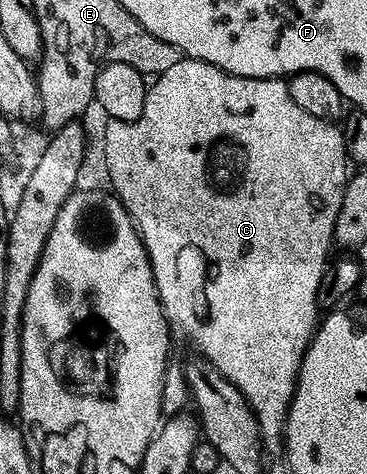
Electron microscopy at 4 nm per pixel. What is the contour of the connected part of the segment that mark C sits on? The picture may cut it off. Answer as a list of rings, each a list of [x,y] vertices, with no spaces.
[[[184,58],[180,62],[176,62],[176,66],[172,66],[168,70],[164,70],[146,89],[146,101],[144,102],[144,110],[140,114],[140,118],[135,120],[112,120],[107,119],[106,123],[106,168],[110,171],[110,184],[115,196],[121,200],[122,205],[128,210],[128,214],[134,219],[134,224],[138,227],[138,235],[142,237],[142,245],[146,247],[146,257],[150,259],[150,269],[154,272],[154,282],[158,291],[158,300],[162,304],[162,313],[166,315],[166,319],[171,329],[183,332],[196,347],[199,348],[201,355],[211,364],[216,371],[221,373],[226,380],[232,382],[244,394],[246,401],[249,402],[250,408],[253,409],[255,420],[258,423],[259,435],[262,437],[263,445],[266,447],[267,453],[270,455],[283,453],[285,447],[285,427],[286,414],[290,408],[291,398],[294,396],[294,387],[298,381],[299,366],[302,365],[302,359],[306,353],[306,348],[310,345],[310,337],[314,335],[316,327],[316,316],[314,320],[314,311],[318,308],[320,297],[318,295],[318,287],[322,281],[322,275],[326,273],[328,261],[331,259],[330,248],[334,244],[334,227],[336,226],[336,214],[340,214],[340,202],[342,195],[346,189],[348,179],[348,171],[346,172],[346,164],[348,165],[348,157],[346,154],[346,144],[342,140],[341,127],[335,126],[333,123],[316,118],[312,114],[308,114],[304,110],[300,110],[300,106],[296,106],[296,102],[292,102],[292,98],[288,94],[288,86],[286,80],[282,78],[244,78],[243,76],[233,76],[224,70],[220,70],[216,66],[212,66],[203,60],[192,60]]]

